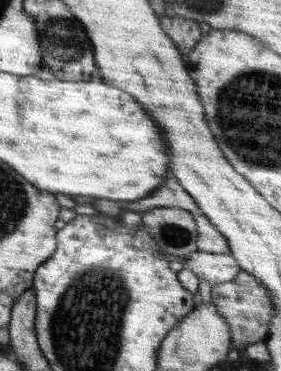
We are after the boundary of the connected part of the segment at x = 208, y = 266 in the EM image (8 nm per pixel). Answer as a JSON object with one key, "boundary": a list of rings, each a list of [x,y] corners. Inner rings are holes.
{"boundary":[[[197,251],[185,258],[183,267],[190,269],[199,281],[205,279],[212,286],[233,280],[241,271],[237,260],[229,252],[213,254]]]}

